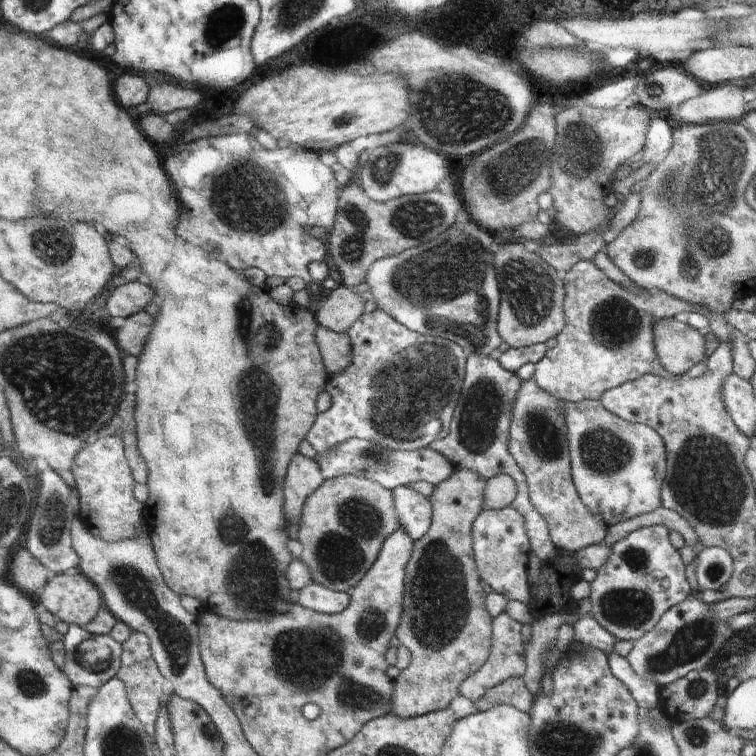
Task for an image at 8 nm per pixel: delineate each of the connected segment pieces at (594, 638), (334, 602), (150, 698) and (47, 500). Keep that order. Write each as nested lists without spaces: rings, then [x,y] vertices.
[[[590,614],[582,615],[580,619],[573,624],[572,629],[574,630],[573,638],[578,643],[601,650],[605,653],[613,651],[612,646],[616,644],[617,638],[614,638],[612,634],[608,634]]]
[[[306,584],[299,591],[299,605],[319,613],[340,613],[351,604],[351,596],[346,592],[336,592],[320,584]]]
[[[131,631],[130,636],[124,644],[123,668],[120,669],[118,676],[124,681],[124,686],[130,706],[136,714],[136,718],[148,732],[148,736],[155,736],[155,725],[159,718],[160,698],[166,692],[168,686],[167,678],[159,670],[159,665],[155,662],[151,654],[150,639],[144,633]]]
[[[51,465],[44,472],[41,472],[40,476],[41,492],[36,499],[34,512],[32,513],[27,548],[42,564],[46,564],[54,575],[60,575],[68,572],[68,570],[79,569],[81,565],[80,554],[76,550],[72,536],[72,527],[78,516],[74,514],[70,503],[70,495],[74,487]]]

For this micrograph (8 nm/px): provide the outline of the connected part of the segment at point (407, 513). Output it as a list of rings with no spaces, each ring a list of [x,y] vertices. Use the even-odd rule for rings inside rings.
[[[406,485],[393,489],[393,494],[400,526],[417,541],[431,528],[432,504],[429,498]]]

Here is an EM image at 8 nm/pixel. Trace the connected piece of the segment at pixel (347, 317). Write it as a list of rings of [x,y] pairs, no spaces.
[[[342,284],[332,289],[320,310],[314,313],[319,326],[338,333],[347,333],[350,326],[364,314],[367,299],[353,288]]]

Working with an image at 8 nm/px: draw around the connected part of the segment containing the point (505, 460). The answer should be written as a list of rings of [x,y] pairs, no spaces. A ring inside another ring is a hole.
[[[474,352],[468,354],[466,377],[462,392],[452,415],[448,436],[431,442],[427,448],[440,452],[456,469],[474,470],[482,478],[489,479],[497,475],[508,475],[518,488],[518,494],[511,506],[526,518],[526,534],[531,544],[531,551],[545,561],[558,555],[558,548],[551,538],[550,527],[546,520],[532,506],[527,490],[527,478],[523,469],[508,452],[509,426],[512,418],[514,401],[519,394],[520,377],[516,372],[504,370],[497,360],[498,355],[480,356]]]

